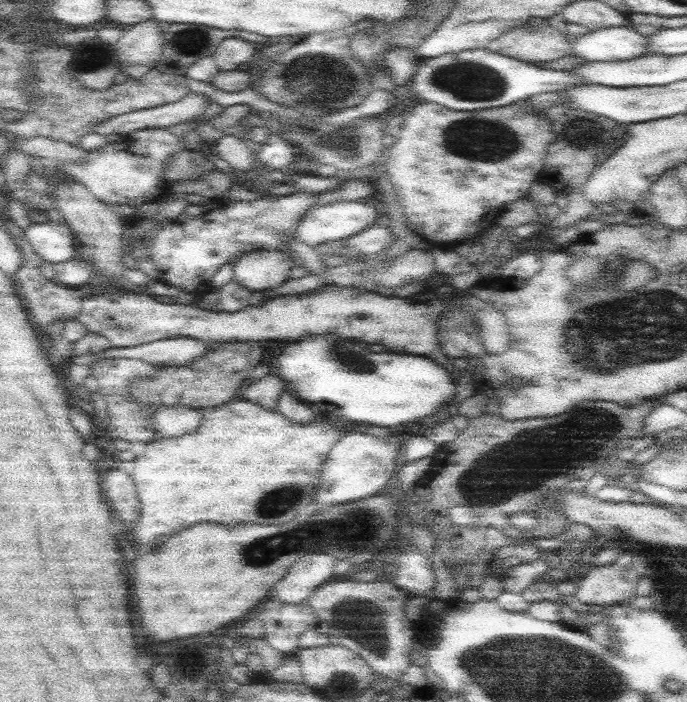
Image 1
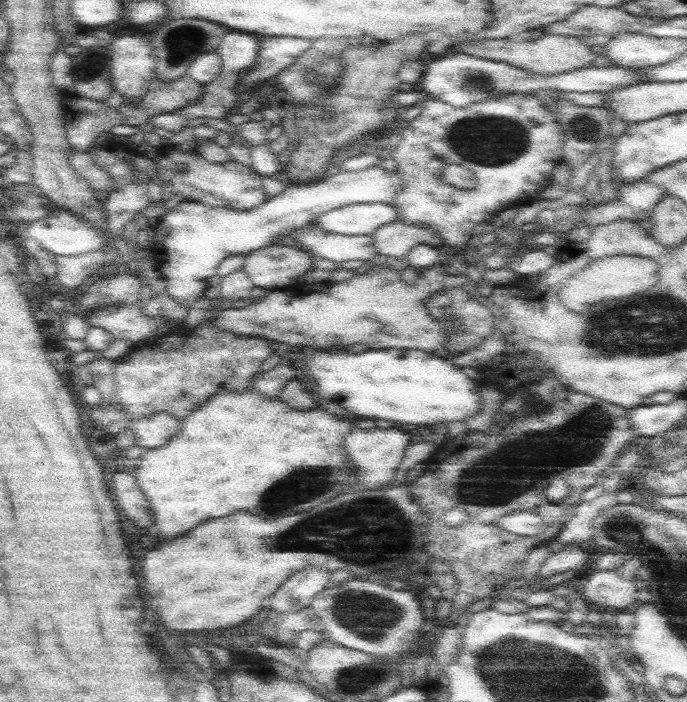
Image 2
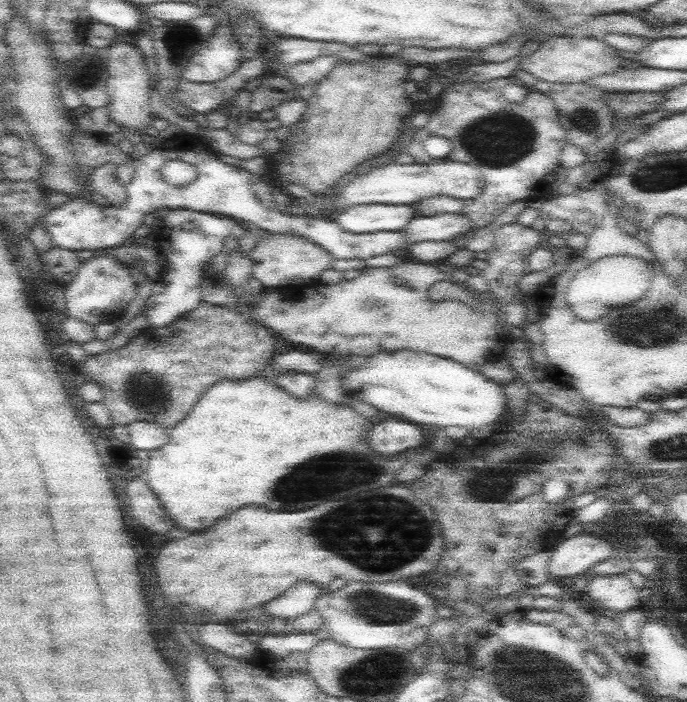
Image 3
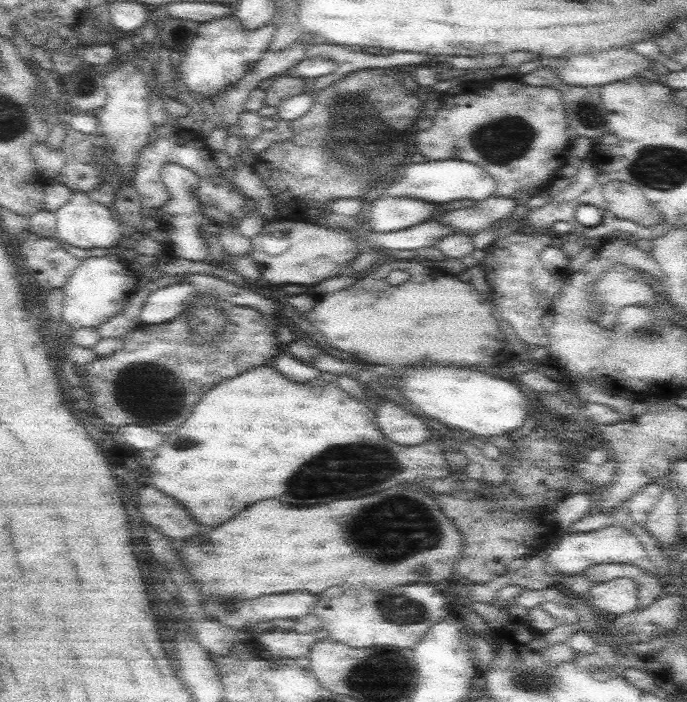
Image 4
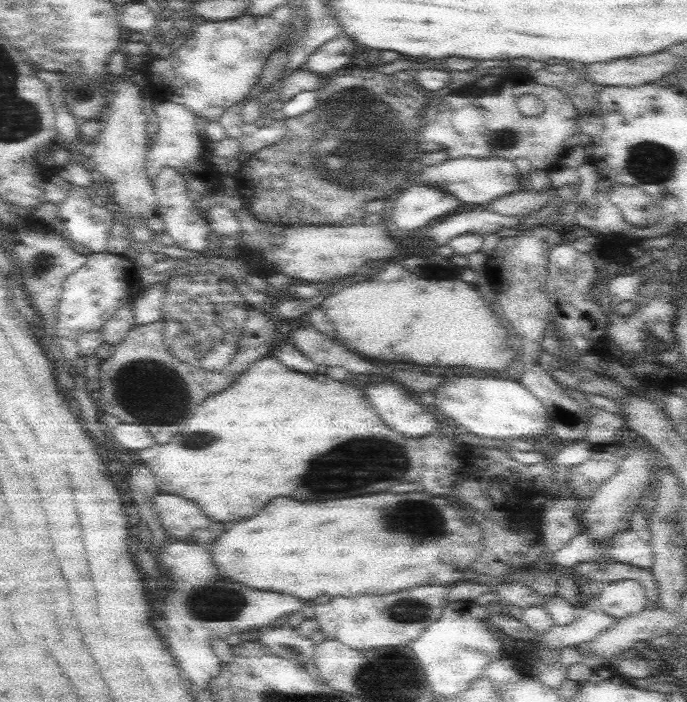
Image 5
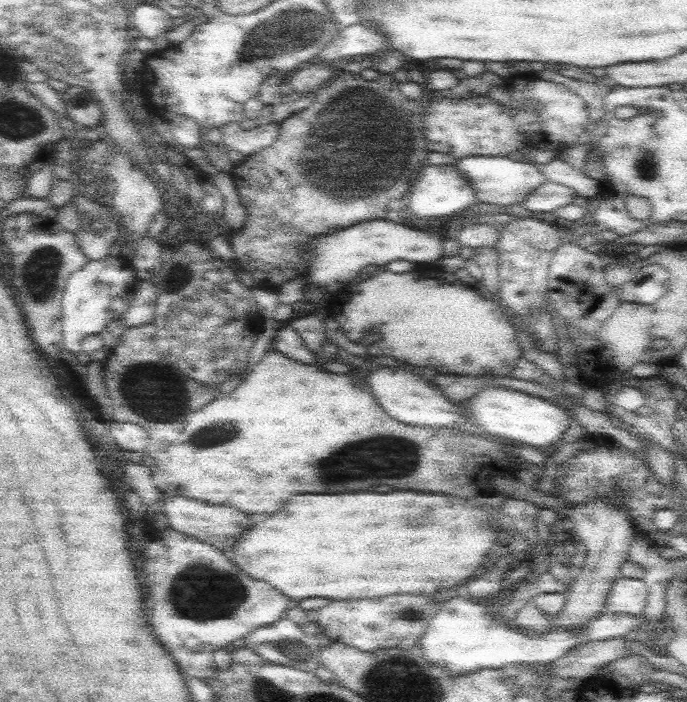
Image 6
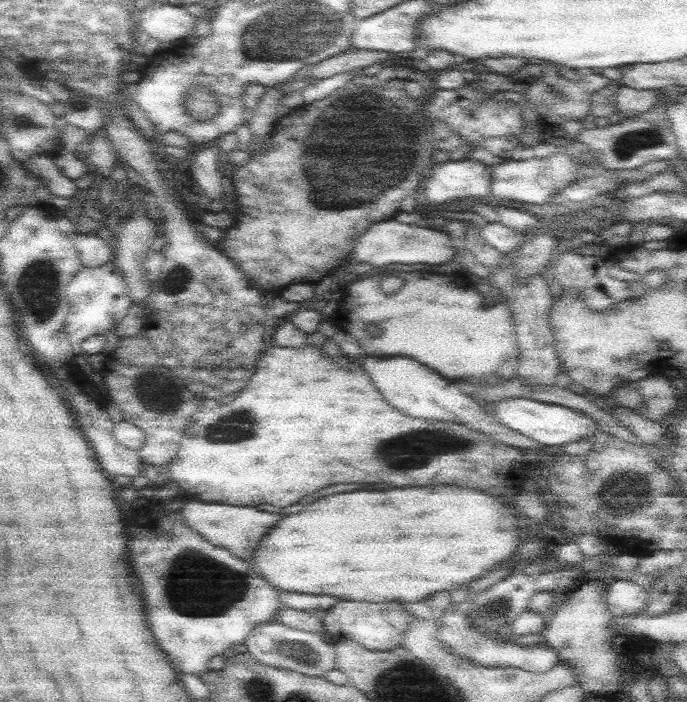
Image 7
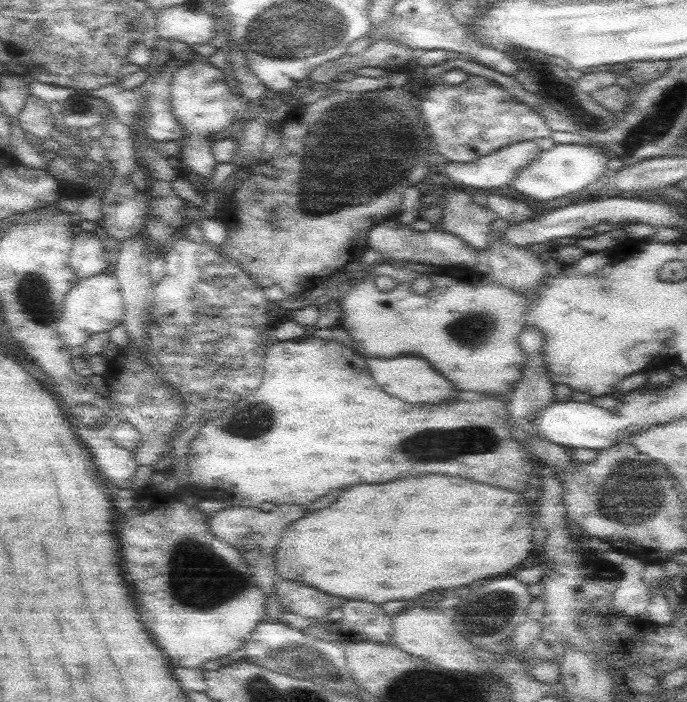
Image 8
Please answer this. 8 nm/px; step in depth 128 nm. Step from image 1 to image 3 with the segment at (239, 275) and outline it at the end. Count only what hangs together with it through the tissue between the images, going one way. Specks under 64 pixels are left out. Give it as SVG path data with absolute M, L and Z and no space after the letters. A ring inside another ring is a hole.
M269 232L258 238L250 256L253 264L253 276L267 288L281 288L289 284L302 286L318 276L328 268L332 268L334 256L326 252L320 244L314 244L312 240L306 240L304 236L283 234L284 246L280 248L280 235Z

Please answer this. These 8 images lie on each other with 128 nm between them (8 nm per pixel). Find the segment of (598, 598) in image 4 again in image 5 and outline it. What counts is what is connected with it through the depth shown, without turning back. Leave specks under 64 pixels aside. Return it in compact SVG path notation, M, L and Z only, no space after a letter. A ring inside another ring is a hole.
M637 580L610 583L596 597L601 610L615 619L636 615L648 607L646 590Z

